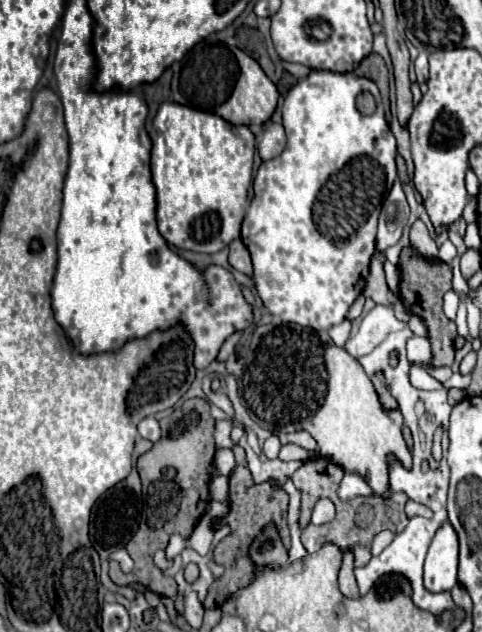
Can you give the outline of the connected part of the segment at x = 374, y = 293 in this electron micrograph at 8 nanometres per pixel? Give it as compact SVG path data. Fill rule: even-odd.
M376 253L374 259L372 259L372 263L370 263L370 277L366 281L366 287L364 287L362 295L364 297L370 297L378 305L392 307L392 305L396 305L398 295L388 287L386 279L384 279L382 261L384 261L384 255L382 253Z

